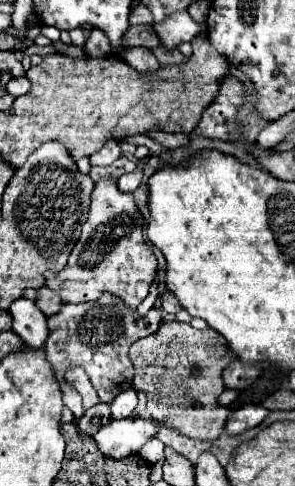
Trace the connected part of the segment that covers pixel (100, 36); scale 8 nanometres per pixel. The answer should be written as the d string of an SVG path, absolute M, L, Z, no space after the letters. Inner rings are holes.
M93 28L91 36L85 42L85 52L87 52L89 58L109 56L111 54L111 46L109 46L109 40L107 40L105 32L101 32L99 28Z

